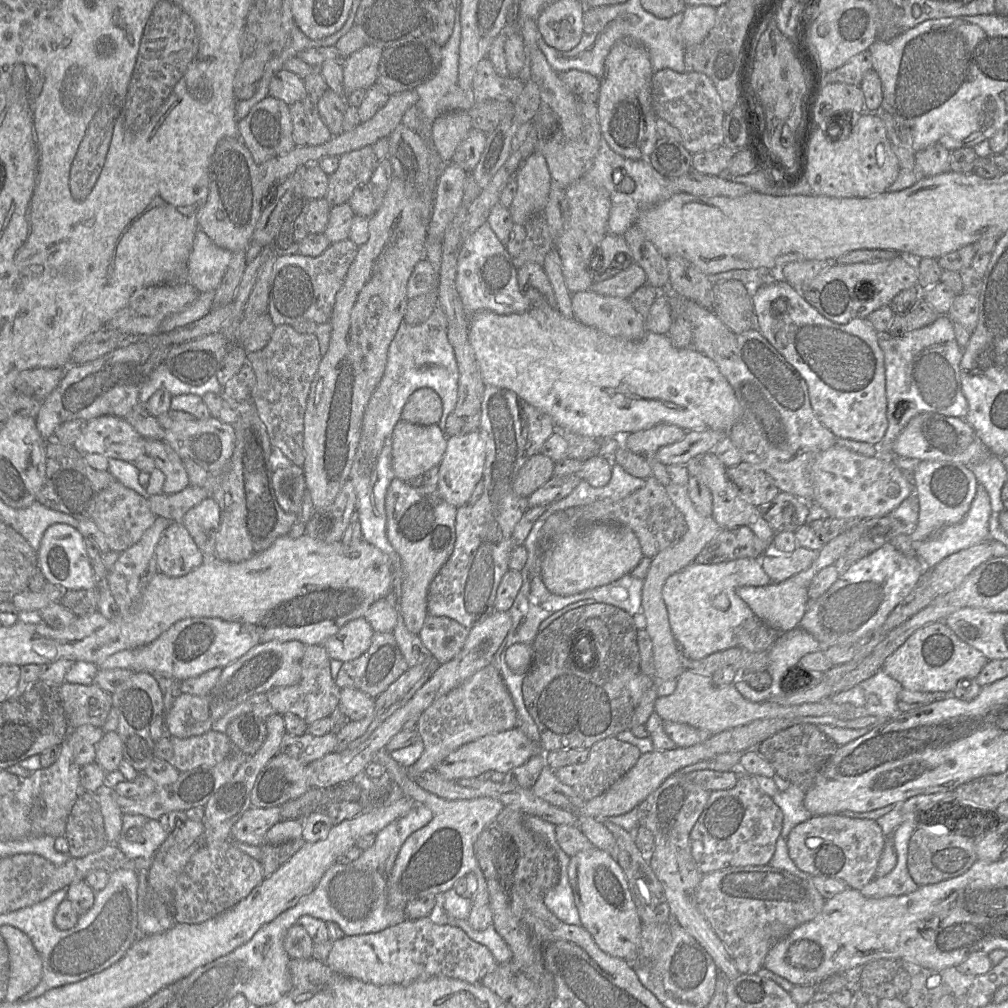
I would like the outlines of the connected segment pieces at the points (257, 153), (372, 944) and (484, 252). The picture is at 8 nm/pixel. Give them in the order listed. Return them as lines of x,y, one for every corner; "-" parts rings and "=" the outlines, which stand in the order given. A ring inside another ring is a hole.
270,95
255,104
238,122
238,133
257,163
286,154
295,147
289,105
=
429,917
405,920
376,933
313,943
311,958
324,962
338,975
379,986
405,985
433,976
474,984
499,964
487,947
470,939
461,928
436,924
=
488,222
463,240
458,254
456,286
469,316
479,311
500,315
518,314
532,306
519,288
518,272
512,257

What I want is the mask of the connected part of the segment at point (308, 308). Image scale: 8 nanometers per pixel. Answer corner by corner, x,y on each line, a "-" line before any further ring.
349,238
331,244
321,255
305,256
300,253
277,256
270,278
267,312
275,326
311,320
318,324
330,321
336,294
343,286
347,271
358,252
358,246

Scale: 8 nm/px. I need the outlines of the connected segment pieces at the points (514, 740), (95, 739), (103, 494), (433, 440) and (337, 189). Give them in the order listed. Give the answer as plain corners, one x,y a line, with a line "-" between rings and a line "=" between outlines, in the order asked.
515,727
464,744
440,763
435,772
450,780
479,777
491,770
506,773
525,764
535,754
535,743
520,728
=
89,724
71,730
68,741
79,767
96,762
97,745
103,734
101,728
=
119,481
99,492
92,515
92,520
104,534
109,549
117,552
122,552
138,542
156,518
148,499
=
399,420
392,434
391,462
395,477
409,483
432,467
439,466
447,448
447,439
438,424
422,426
=
372,146
344,153
339,166
329,175
325,199
331,207
348,202
353,191
361,184
369,183
378,160

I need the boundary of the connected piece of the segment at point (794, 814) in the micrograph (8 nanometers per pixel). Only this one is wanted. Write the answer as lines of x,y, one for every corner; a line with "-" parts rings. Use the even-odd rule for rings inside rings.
791,784
786,790
779,791
772,797
773,802
783,812
781,838
787,838
795,826
813,816
803,804
806,791
795,784

